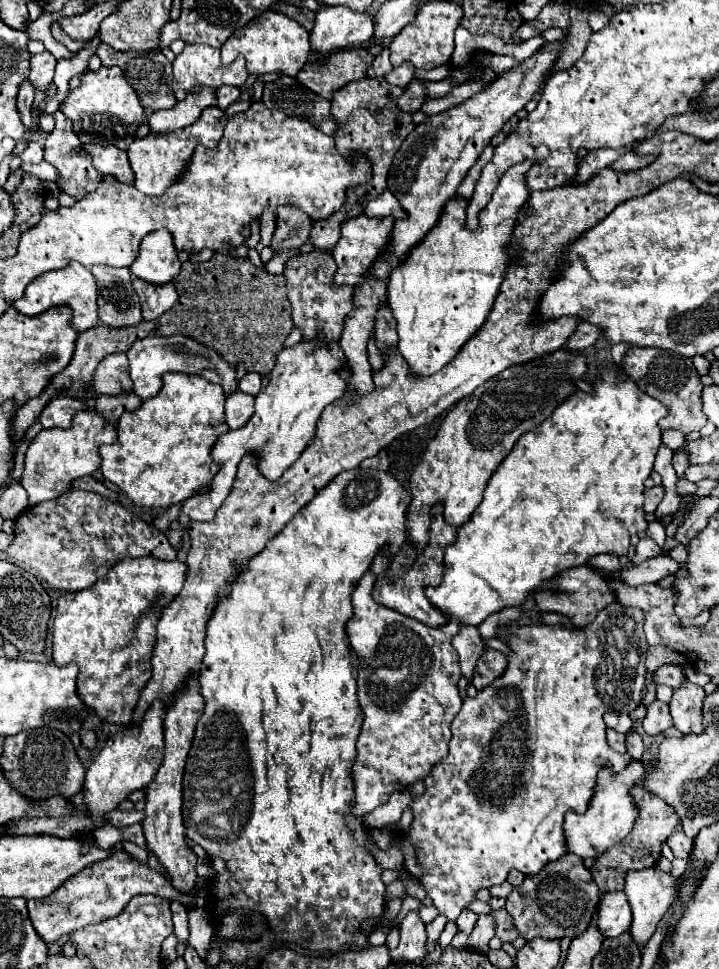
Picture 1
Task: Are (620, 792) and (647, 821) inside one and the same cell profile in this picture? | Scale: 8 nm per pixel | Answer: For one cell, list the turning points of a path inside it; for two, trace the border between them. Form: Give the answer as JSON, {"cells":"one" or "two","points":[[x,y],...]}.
{"cells":"two","points":[[624,837],[631,833],[632,827],[639,815],[638,804],[634,801],[631,792],[635,786],[641,784]]}

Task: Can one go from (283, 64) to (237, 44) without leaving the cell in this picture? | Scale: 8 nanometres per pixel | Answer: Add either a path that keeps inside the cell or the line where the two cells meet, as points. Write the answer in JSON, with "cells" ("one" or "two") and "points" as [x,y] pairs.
{"cells":"one","points":[[283,55]]}

